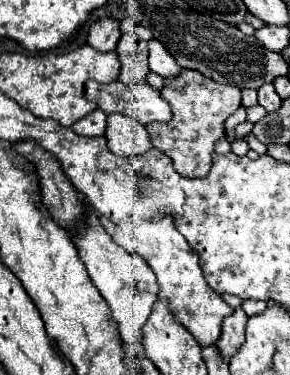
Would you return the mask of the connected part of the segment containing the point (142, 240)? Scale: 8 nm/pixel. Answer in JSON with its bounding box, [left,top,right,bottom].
[113,214,233,346]

